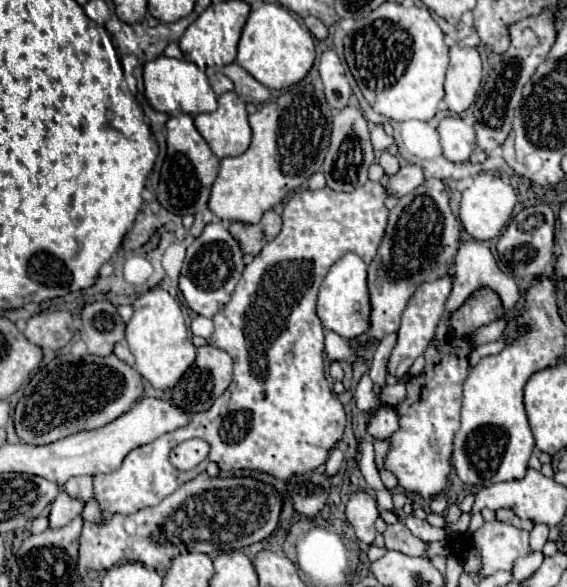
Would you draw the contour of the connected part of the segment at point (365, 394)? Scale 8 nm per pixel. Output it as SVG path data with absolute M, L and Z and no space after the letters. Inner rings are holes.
M363 374L357 388L355 388L355 402L357 402L357 408L361 412L367 412L367 410L373 410L373 408L380 408L381 402L373 396L373 382L369 378L369 374Z

